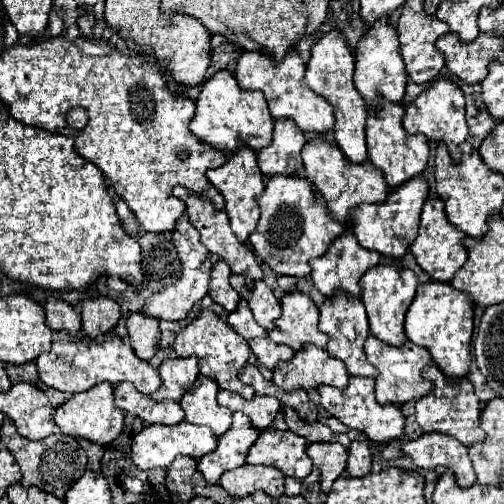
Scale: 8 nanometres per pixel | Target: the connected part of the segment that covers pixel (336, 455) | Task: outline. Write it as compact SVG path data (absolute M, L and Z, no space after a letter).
M312 443L306 449L308 457L312 459L314 467L320 471L320 485L322 491L328 493L332 483L344 473L348 451L340 443Z

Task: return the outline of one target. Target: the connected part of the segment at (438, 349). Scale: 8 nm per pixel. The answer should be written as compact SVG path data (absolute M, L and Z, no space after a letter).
M428 281L420 285L406 313L404 329L408 339L428 349L434 363L452 383L458 383L458 379L466 377L472 361L472 355L470 355L472 315L474 315L474 305L470 303L470 297L456 291L450 283L438 283L438 281Z

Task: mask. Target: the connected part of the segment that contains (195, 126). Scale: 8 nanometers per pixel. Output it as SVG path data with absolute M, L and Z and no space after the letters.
M218 71L204 83L196 99L196 115L190 123L190 131L200 143L214 147L222 153L234 153L246 145L254 151L268 147L272 141L272 127L274 121L266 107L266 99L262 99L262 93L242 91L234 75L228 71Z

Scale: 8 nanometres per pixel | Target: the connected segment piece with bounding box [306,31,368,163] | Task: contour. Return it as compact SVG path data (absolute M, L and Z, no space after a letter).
M332 31L330 35L324 35L322 39L318 39L318 43L314 43L310 61L306 65L306 83L316 95L324 97L334 107L334 137L344 157L350 163L364 163L368 159L364 135L368 111L362 103L362 97L354 89L354 57L350 55L350 49L346 47L346 41L342 39L342 35L338 35L338 31Z

